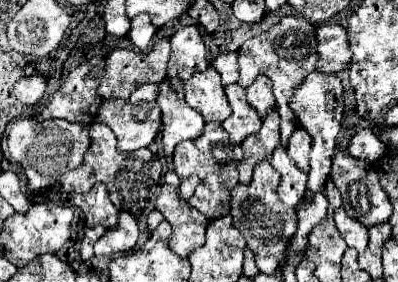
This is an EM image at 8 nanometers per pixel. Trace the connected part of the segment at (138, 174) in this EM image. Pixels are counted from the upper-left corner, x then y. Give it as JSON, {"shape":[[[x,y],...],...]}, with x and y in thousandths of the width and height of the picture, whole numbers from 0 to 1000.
{"shape":[[[254,433],[229,440],[224,496],[229,496],[229,511],[224,511],[224,532],[214,546],[209,582],[153,624],[148,674],[163,688],[173,688],[173,681],[214,688],[234,667],[234,652],[259,645],[274,674],[279,716],[294,738],[324,752],[339,773],[349,773],[364,745],[379,745],[394,695],[399,695],[399,645],[405,645],[405,610],[410,610],[399,560],[374,525],[334,532],[319,546],[299,539],[289,525],[289,511],[294,511],[289,475],[279,468],[279,454],[269,454],[269,440],[254,440]]]}

